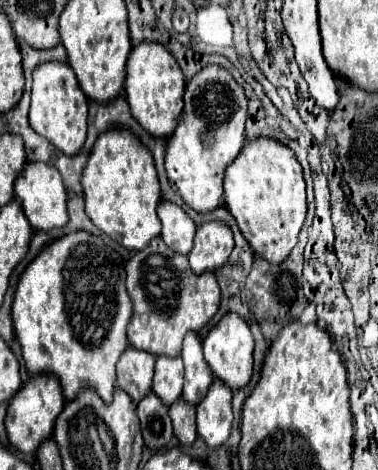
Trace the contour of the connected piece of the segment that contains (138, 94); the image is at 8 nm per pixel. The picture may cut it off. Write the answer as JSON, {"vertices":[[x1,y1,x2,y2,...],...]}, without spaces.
{"vertices":[[142,41,138,43,130,57,128,57,128,69,126,69,126,97,128,105,132,109,134,119,154,137,168,137,182,113,184,101,184,75,178,65,178,61,172,57,172,53,154,41]]}

